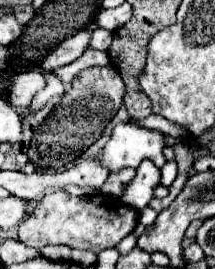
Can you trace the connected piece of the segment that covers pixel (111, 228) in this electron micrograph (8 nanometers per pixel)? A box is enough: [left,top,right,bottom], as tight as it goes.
[19,191,137,253]

